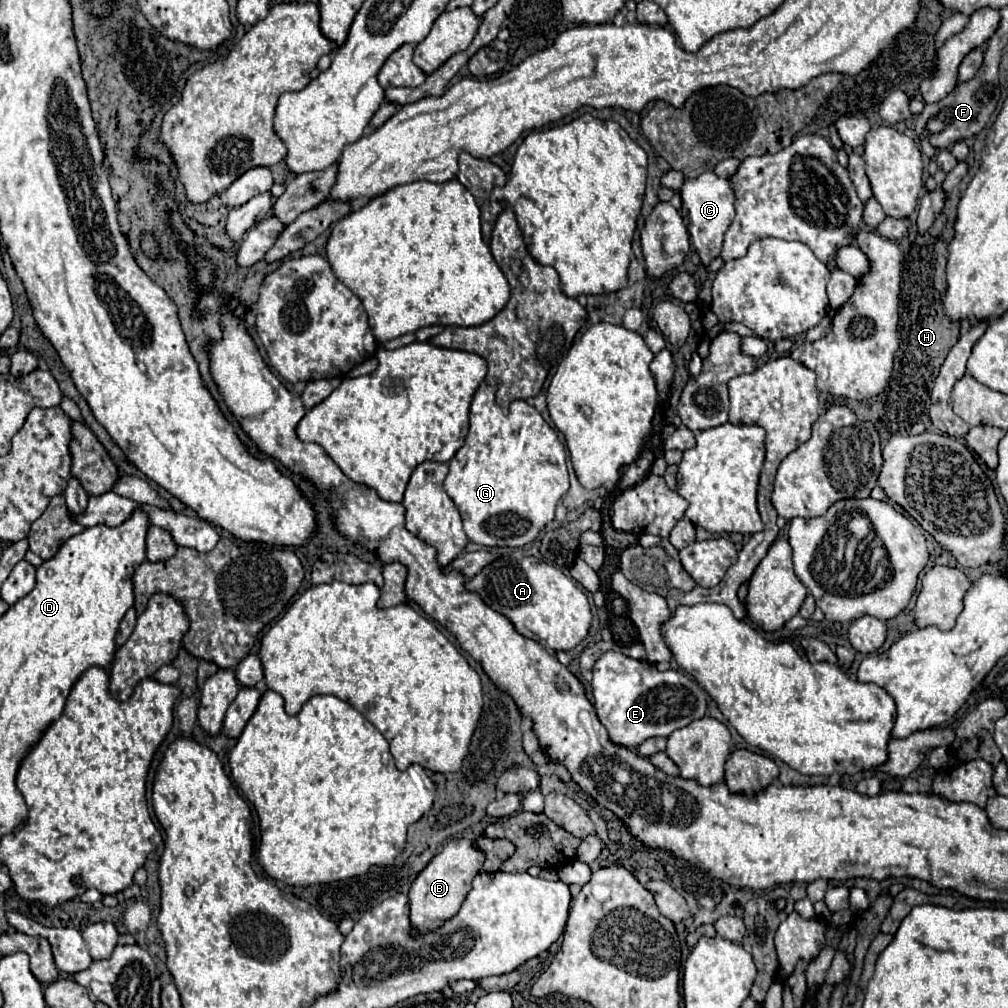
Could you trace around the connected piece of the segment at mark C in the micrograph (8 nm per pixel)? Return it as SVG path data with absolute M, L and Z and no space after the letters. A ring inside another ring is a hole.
M708 171L696 179L688 179L684 183L680 195L682 195L682 217L686 219L690 239L694 243L702 263L708 265L712 259L716 259L720 255L724 233L734 219L734 191L732 191L728 179L722 179L716 173Z

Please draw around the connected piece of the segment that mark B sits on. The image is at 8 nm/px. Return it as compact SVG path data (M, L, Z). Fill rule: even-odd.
M452 839L444 845L444 849L420 871L420 875L414 879L410 889L410 921L414 927L436 929L442 925L442 921L448 921L458 913L462 901L466 899L466 893L470 891L472 879L482 871L486 855L484 851L470 839Z

